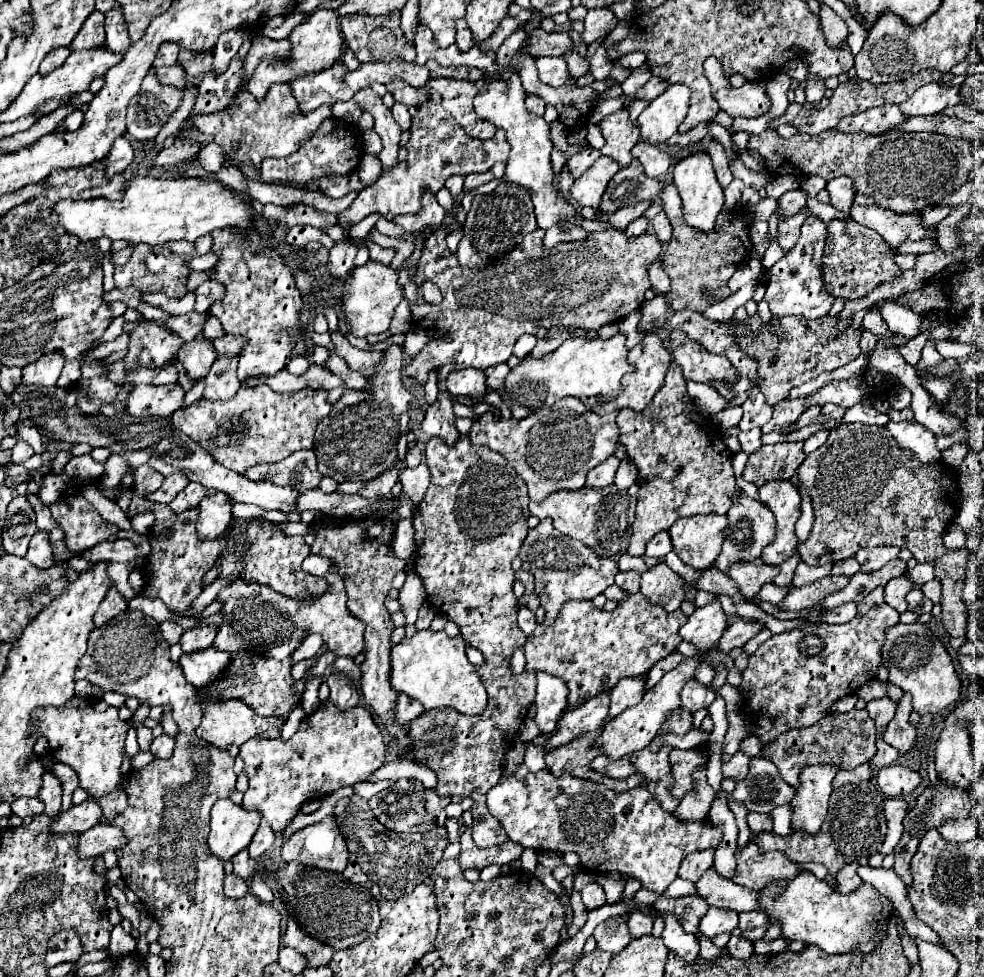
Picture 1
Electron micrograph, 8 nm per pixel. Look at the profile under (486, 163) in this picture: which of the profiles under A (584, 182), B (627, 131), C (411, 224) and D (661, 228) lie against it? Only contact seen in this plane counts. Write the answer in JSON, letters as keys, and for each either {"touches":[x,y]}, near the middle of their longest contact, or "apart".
{"A":"apart","B":"apart","C":{"touches":[413,213]},"D":"apart"}

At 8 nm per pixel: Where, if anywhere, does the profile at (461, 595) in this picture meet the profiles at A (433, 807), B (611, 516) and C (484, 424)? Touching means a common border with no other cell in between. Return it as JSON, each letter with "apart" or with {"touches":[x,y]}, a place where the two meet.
{"A":{"touches":[440,795]},"B":{"touches":[529,508]},"C":{"touches":[506,460]}}

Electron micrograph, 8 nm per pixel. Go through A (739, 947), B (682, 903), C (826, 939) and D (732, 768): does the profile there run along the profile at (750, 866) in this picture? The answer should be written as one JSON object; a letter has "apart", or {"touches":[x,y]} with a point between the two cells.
{"A":"apart","B":"apart","C":{"touches":[780,881]},"D":"apart"}

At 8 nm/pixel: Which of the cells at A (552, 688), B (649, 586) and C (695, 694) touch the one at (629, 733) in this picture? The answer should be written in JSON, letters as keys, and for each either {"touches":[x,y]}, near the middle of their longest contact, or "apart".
{"A":"apart","B":"apart","C":{"touches":[681,690]}}

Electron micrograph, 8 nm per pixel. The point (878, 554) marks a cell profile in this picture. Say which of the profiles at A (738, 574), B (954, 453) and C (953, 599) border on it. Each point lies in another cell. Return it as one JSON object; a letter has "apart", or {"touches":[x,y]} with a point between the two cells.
{"A":"apart","B":"apart","C":{"touches":[878,546]}}

